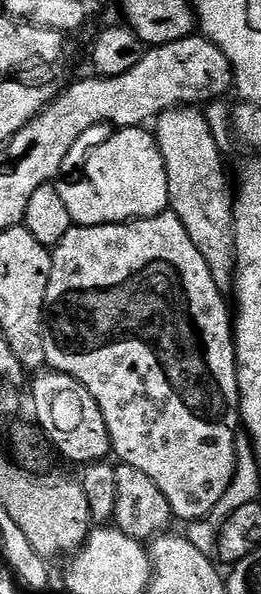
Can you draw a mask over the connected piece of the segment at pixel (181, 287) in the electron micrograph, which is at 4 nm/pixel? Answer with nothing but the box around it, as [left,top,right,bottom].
[45,213,242,521]

